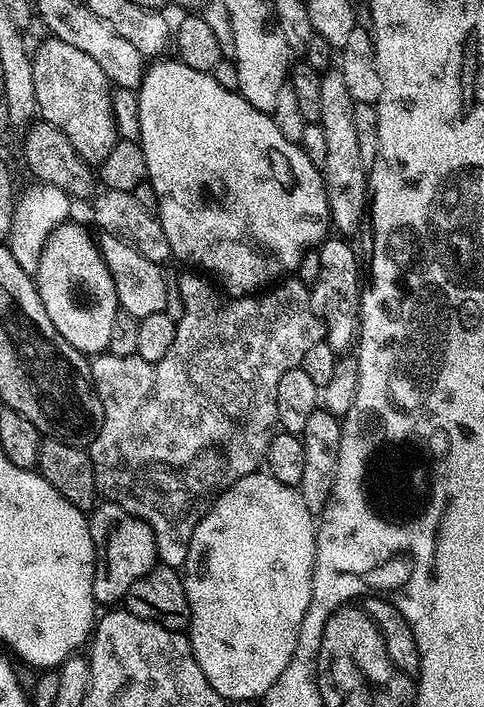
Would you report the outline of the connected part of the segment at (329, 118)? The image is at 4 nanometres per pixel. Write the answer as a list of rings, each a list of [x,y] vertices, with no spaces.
[[[329,70],[321,75],[322,82],[322,118],[320,124],[326,134],[326,162],[322,165],[324,189],[328,199],[328,214],[330,224],[336,228],[341,237],[352,238],[352,235],[360,228],[360,223],[365,223],[366,209],[370,204],[370,176],[366,171],[366,165],[362,162],[362,154],[358,154],[358,133],[354,130],[354,110],[356,101],[350,98],[350,89],[346,86],[346,78],[338,70]]]

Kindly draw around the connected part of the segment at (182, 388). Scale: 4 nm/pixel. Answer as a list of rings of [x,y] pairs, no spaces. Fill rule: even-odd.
[[[288,278],[277,283],[267,294],[249,294],[239,298],[229,298],[219,291],[216,292],[211,292],[204,284],[184,292],[184,313],[182,318],[176,321],[174,346],[170,346],[170,350],[166,350],[166,358],[151,364],[137,355],[101,354],[95,357],[90,364],[92,385],[95,386],[98,398],[102,402],[102,414],[104,415],[98,434],[86,448],[93,460],[93,469],[96,472],[96,491],[105,501],[120,504],[122,510],[147,522],[152,527],[154,534],[157,561],[165,568],[177,570],[183,569],[188,557],[192,532],[198,526],[200,519],[207,514],[212,508],[212,504],[220,497],[220,493],[230,487],[235,480],[257,471],[265,463],[268,447],[278,428],[276,423],[278,382],[282,379],[282,374],[286,374],[286,370],[300,367],[302,357],[305,356],[306,350],[310,350],[310,346],[314,346],[319,340],[324,339],[324,324],[312,309],[312,294],[309,285],[303,284],[298,278]]]

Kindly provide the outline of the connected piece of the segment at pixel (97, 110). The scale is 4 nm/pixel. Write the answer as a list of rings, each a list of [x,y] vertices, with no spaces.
[[[47,39],[32,52],[34,98],[39,115],[70,140],[70,145],[87,164],[99,166],[110,150],[114,150],[118,139],[112,113],[113,89],[90,54],[82,54],[70,42]]]

